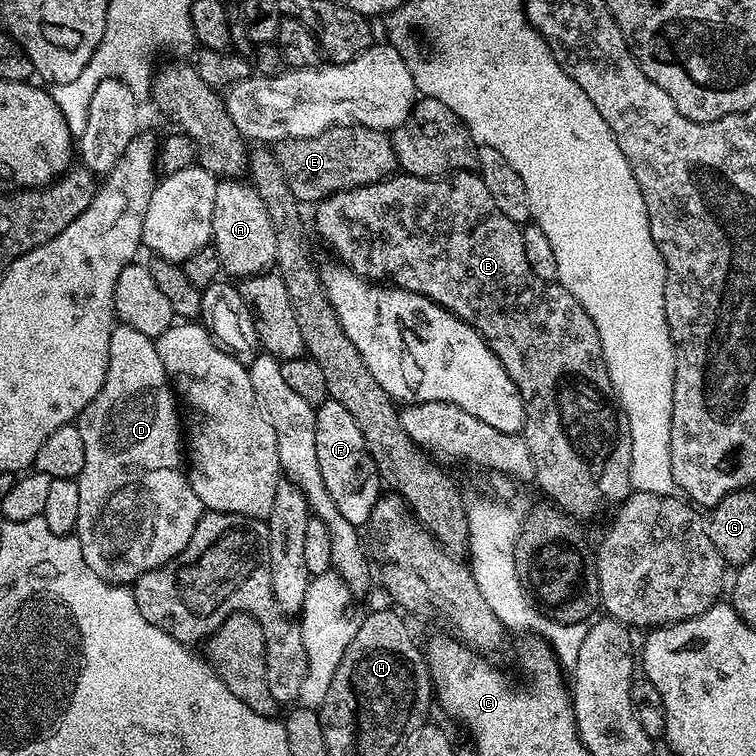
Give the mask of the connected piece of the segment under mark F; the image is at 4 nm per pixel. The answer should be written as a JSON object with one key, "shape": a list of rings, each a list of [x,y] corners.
{"shape":[[[329,398],[316,408],[314,446],[318,450],[322,482],[326,482],[326,490],[330,490],[330,498],[334,498],[334,506],[338,506],[342,518],[357,526],[367,525],[374,506],[380,501],[382,481],[366,446],[366,438],[362,438],[362,430],[358,430],[358,422],[354,422],[342,402]]]}

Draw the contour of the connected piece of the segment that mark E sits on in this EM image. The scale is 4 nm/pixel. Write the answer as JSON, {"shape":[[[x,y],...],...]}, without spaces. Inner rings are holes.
{"shape":[[[338,124],[310,138],[280,140],[274,145],[274,153],[290,190],[300,202],[319,202],[334,192],[387,180],[398,168],[391,135],[357,124]]]}

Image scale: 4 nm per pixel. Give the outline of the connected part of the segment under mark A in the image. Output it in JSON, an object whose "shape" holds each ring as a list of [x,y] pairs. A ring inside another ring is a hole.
{"shape":[[[240,178],[221,179],[214,190],[214,218],[212,219],[211,243],[211,247],[216,249],[220,259],[221,269],[229,277],[236,276],[232,278],[257,276],[260,272],[269,271],[276,263],[275,242],[275,230],[274,226],[271,225],[266,206],[263,205],[262,198],[259,197],[251,183]]]}

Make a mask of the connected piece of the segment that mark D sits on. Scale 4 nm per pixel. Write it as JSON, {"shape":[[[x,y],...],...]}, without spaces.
{"shape":[[[117,323],[110,334],[110,362],[102,390],[74,423],[86,446],[86,462],[76,477],[79,493],[74,535],[82,546],[82,558],[107,584],[131,585],[142,574],[170,562],[190,542],[194,526],[206,509],[194,494],[188,473],[182,467],[182,420],[176,417],[178,400],[158,358],[153,337]]]}

